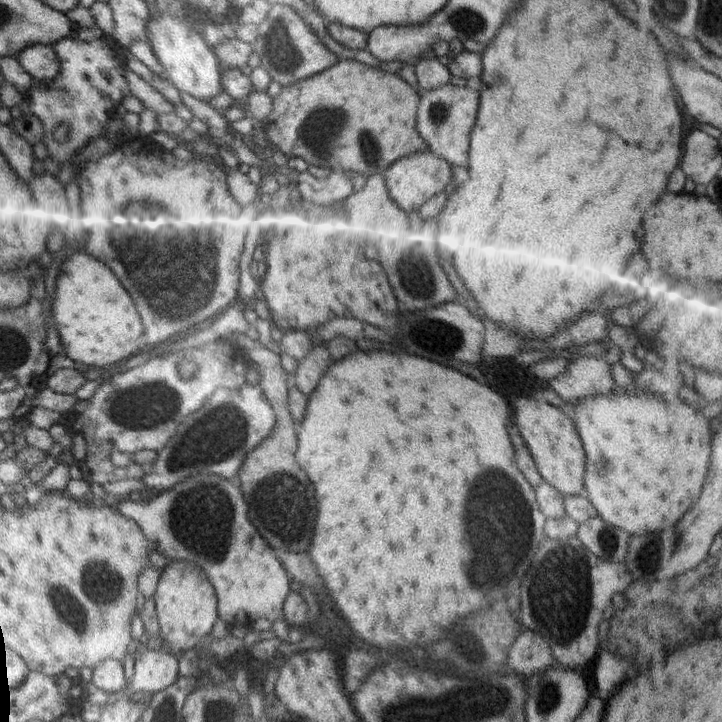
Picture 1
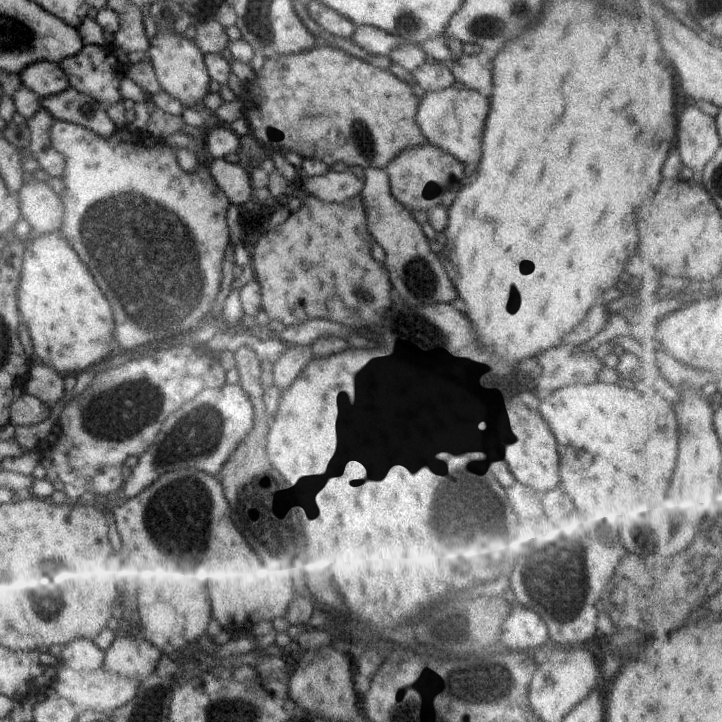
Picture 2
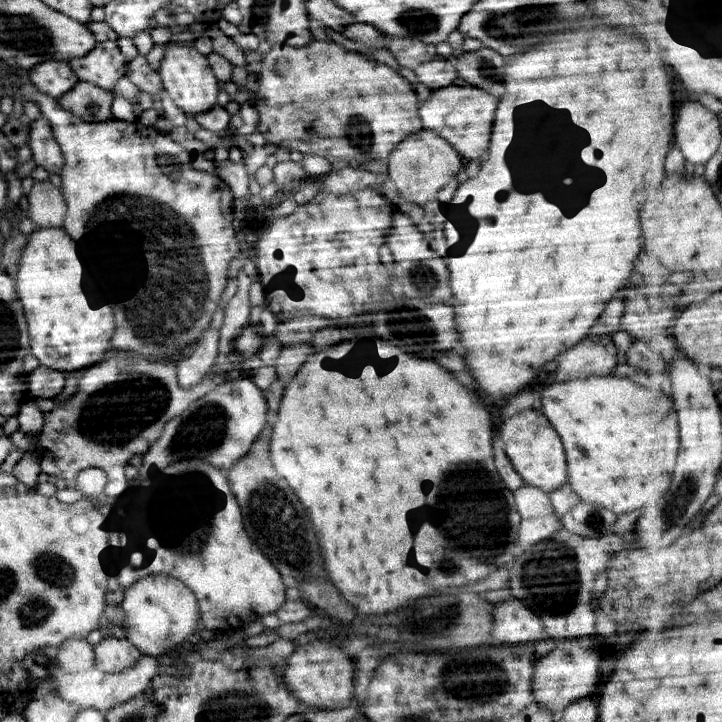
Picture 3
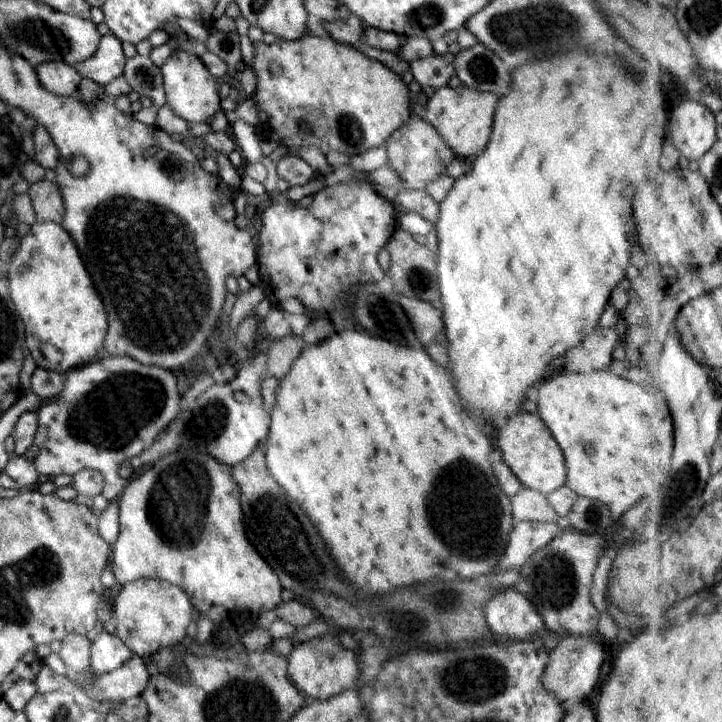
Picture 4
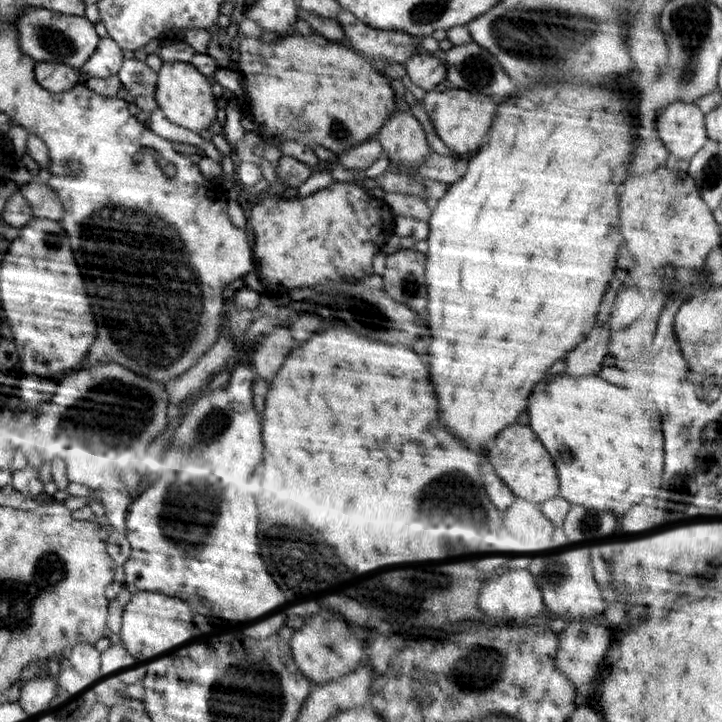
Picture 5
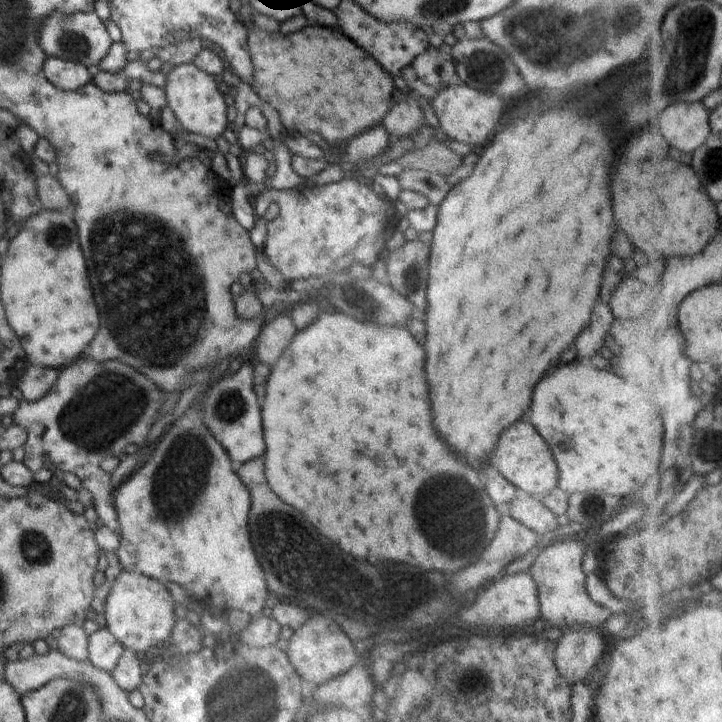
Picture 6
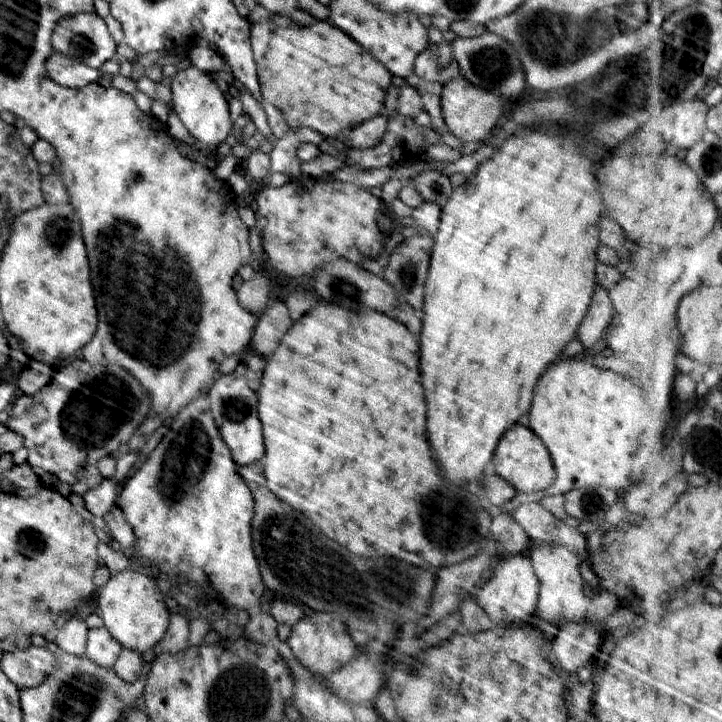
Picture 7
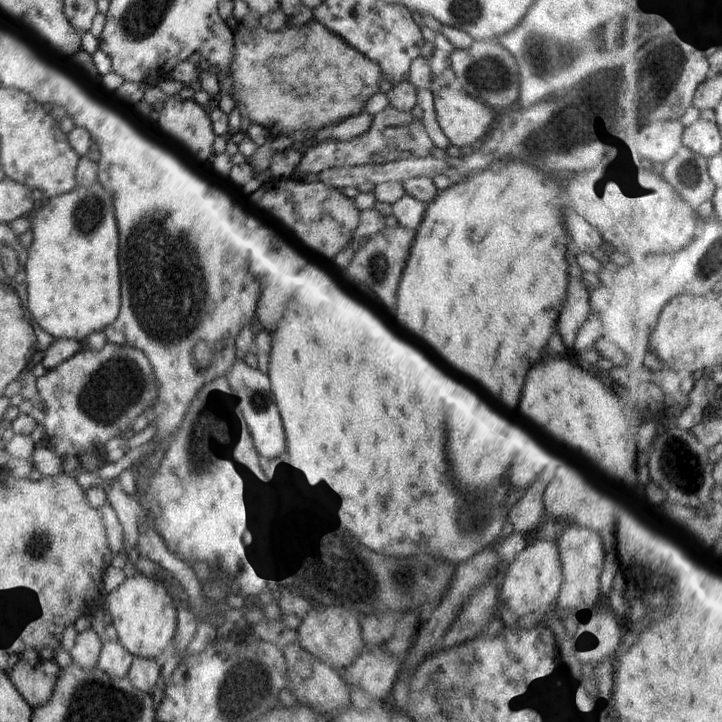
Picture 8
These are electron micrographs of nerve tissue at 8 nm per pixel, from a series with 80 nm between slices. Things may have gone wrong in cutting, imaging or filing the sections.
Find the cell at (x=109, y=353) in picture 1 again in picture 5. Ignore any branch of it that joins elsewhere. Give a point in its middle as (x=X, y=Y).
(x=55, y=326)

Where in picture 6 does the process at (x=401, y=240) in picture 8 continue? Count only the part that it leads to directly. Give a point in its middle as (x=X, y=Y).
(x=407, y=267)

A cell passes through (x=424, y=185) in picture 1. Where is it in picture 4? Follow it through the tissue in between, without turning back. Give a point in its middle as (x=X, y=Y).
(x=417, y=154)

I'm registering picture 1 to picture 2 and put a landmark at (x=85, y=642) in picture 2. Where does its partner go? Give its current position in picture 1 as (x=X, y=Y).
(x=111, y=662)

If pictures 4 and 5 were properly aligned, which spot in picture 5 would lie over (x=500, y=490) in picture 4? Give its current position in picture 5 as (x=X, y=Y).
(x=495, y=499)

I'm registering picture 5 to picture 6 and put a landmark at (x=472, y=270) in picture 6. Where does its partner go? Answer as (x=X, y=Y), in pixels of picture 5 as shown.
(x=467, y=278)

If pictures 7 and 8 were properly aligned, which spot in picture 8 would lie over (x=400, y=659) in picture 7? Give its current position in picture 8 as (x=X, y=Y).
(x=410, y=666)

